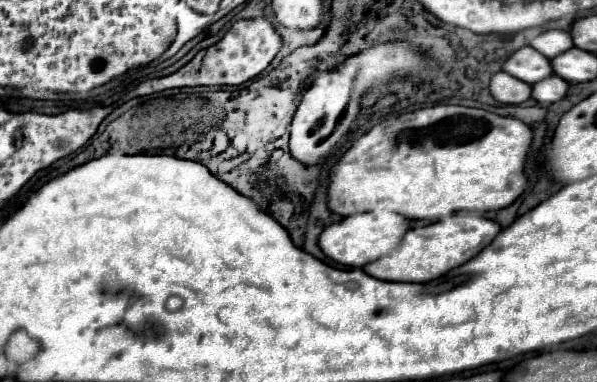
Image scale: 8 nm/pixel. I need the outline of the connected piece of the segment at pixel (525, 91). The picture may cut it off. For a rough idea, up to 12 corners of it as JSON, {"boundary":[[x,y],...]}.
{"boundary":[[505,71],[493,75],[491,95],[505,105],[531,99],[531,85]]}

